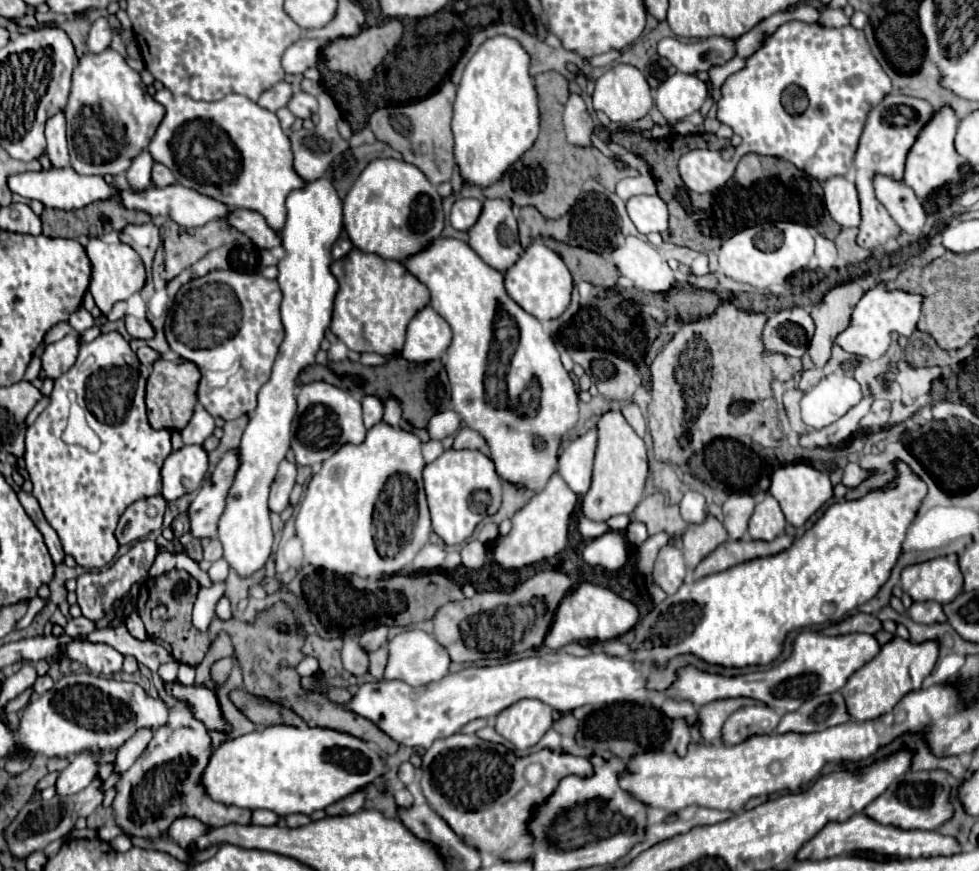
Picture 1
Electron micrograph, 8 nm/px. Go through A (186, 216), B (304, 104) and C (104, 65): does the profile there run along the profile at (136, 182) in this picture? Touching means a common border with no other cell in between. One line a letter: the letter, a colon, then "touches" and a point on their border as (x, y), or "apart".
A: touches (140, 190)
B: apart
C: touches (133, 159)

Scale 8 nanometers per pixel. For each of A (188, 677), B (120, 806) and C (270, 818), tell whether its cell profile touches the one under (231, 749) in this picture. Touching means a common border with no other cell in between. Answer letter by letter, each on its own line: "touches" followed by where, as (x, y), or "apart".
A: apart
B: touches (209, 796)
C: touches (266, 809)

